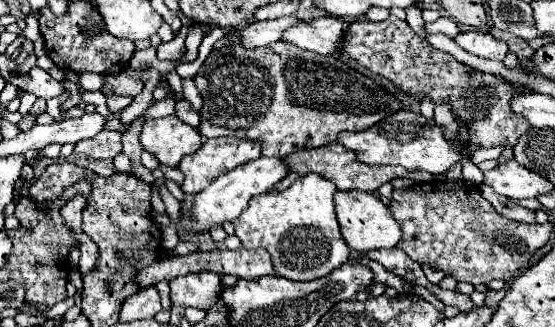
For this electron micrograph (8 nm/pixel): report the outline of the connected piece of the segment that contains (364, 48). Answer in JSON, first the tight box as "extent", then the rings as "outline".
{"extent":[342,17,530,147],"outline":[[[388,17],[386,21],[372,23],[358,19],[348,27],[342,53],[362,67],[384,75],[394,81],[402,91],[414,97],[428,97],[436,105],[450,101],[454,117],[470,127],[470,143],[490,147],[508,145],[514,147],[518,137],[530,129],[530,123],[510,109],[510,99],[516,95],[516,87],[498,75],[482,73],[468,65],[458,63],[452,55],[434,49],[426,39],[418,37],[406,21]]]}

